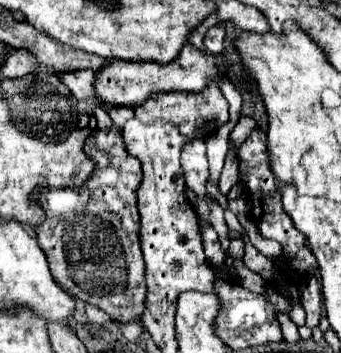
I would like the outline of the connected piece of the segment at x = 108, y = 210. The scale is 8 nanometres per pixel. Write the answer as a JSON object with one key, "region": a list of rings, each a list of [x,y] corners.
{"region":[[[110,126],[106,130],[96,128],[86,140],[86,152],[96,162],[94,178],[86,182],[82,188],[54,188],[54,190],[42,190],[38,194],[38,202],[42,202],[42,208],[48,214],[48,220],[38,226],[36,236],[40,248],[46,252],[50,270],[54,272],[54,278],[58,278],[58,284],[72,296],[104,310],[118,322],[134,322],[140,320],[140,314],[144,310],[144,282],[142,282],[142,252],[138,242],[138,208],[136,208],[136,190],[142,182],[142,166],[138,158],[130,156],[122,142],[122,128]]]}

